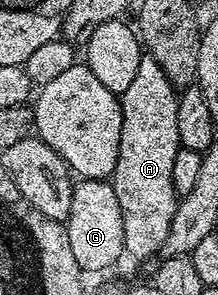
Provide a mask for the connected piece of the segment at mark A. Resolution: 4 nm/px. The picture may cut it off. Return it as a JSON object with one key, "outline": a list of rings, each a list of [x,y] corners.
{"outline":[[[148,54],[143,55],[140,70],[136,70],[136,79],[129,84],[128,90],[120,93],[120,150],[112,183],[116,198],[120,201],[120,214],[124,218],[124,246],[127,257],[135,256],[138,260],[146,260],[154,255],[157,257],[168,238],[168,230],[172,230],[172,218],[176,214],[180,199],[178,191],[172,186],[172,165],[176,162],[180,147],[180,129],[176,127],[178,98],[179,93],[164,74],[164,70],[160,70],[158,63]]]}

